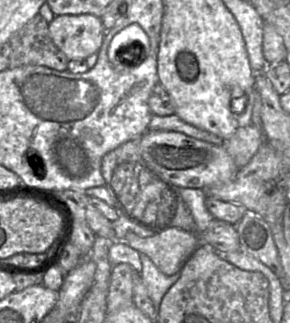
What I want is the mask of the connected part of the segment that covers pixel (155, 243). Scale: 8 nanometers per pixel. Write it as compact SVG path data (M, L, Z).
M167 228L151 237L142 238L128 232L123 242L146 254L166 275L180 272L186 260L200 244L199 235L180 228Z

